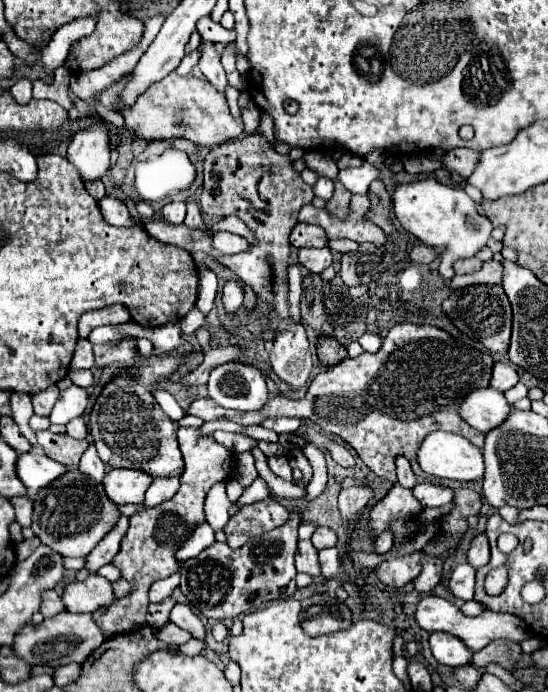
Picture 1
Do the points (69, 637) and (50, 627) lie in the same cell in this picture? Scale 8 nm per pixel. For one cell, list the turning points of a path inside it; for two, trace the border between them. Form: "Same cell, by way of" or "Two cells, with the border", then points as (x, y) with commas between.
Same cell, by way of (69, 634)

